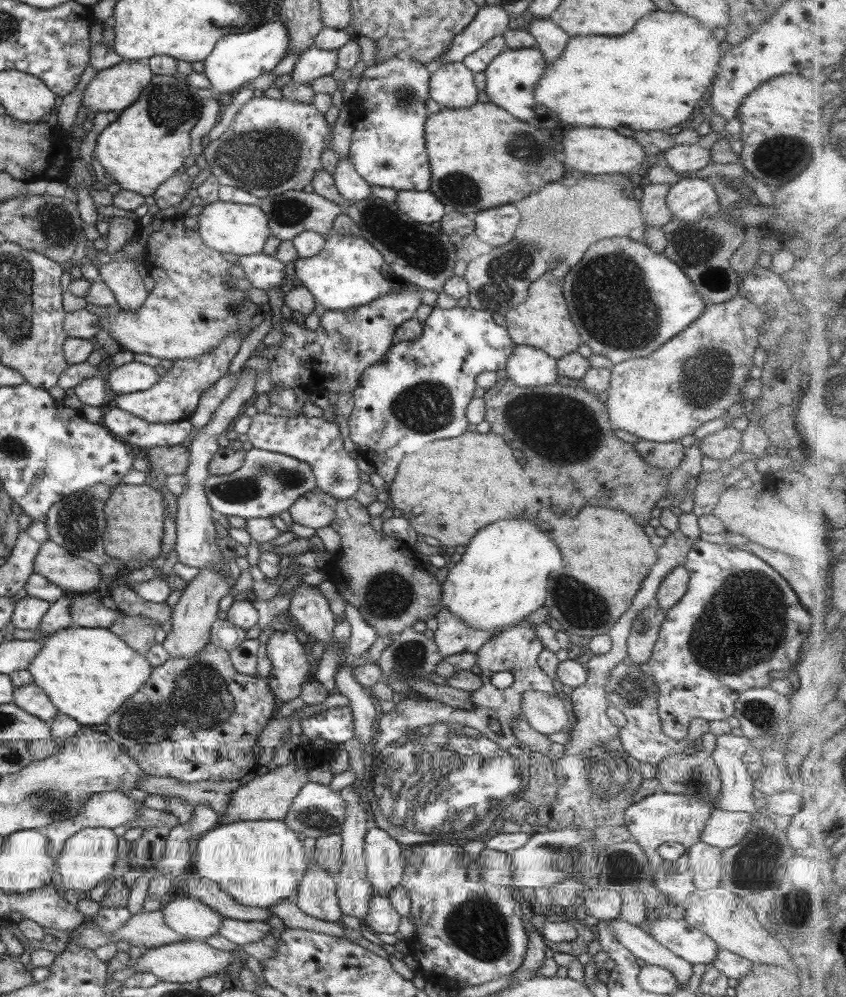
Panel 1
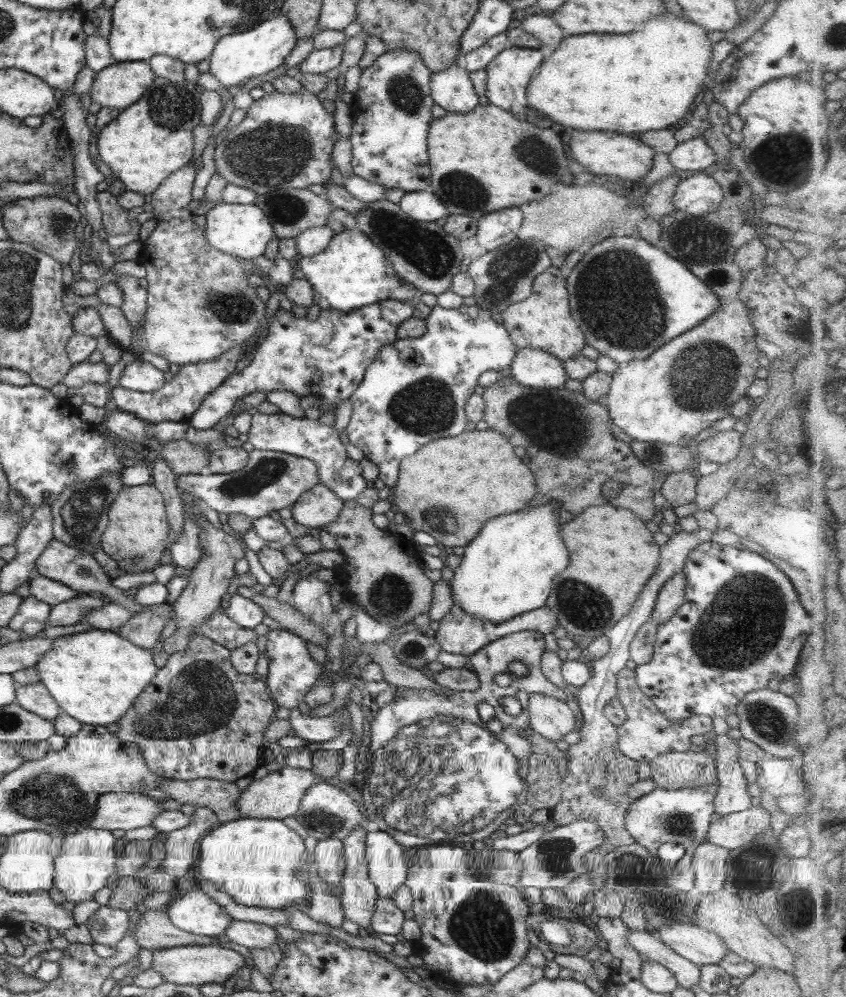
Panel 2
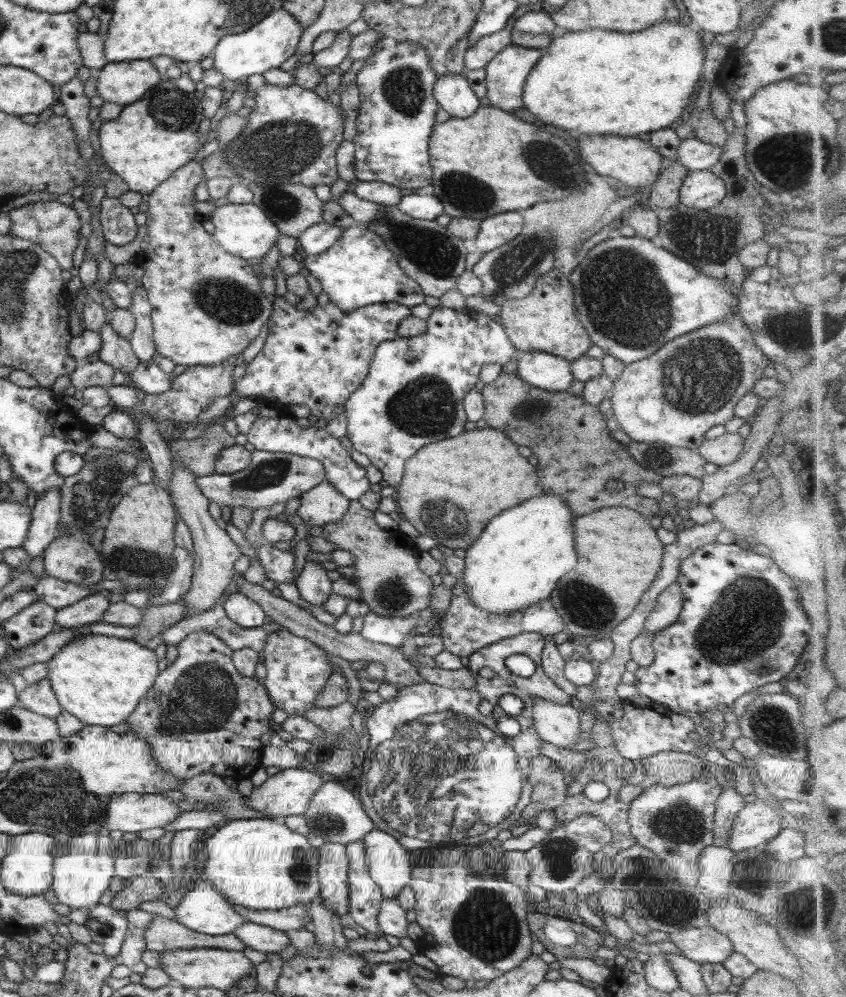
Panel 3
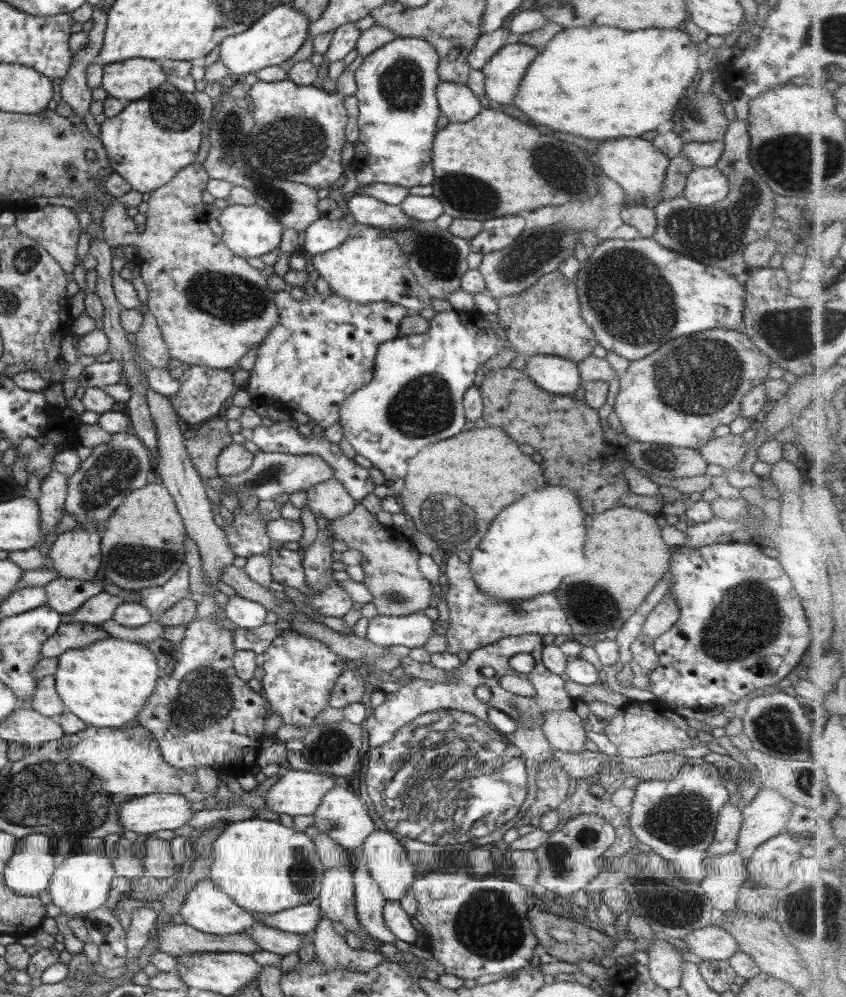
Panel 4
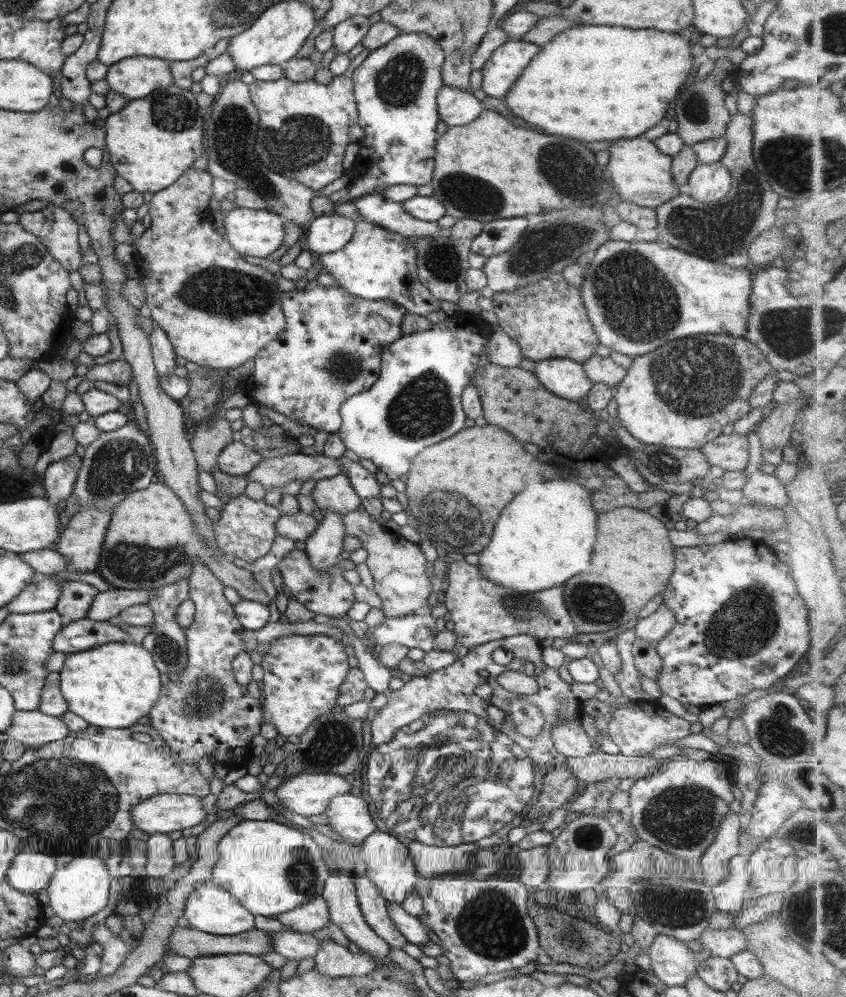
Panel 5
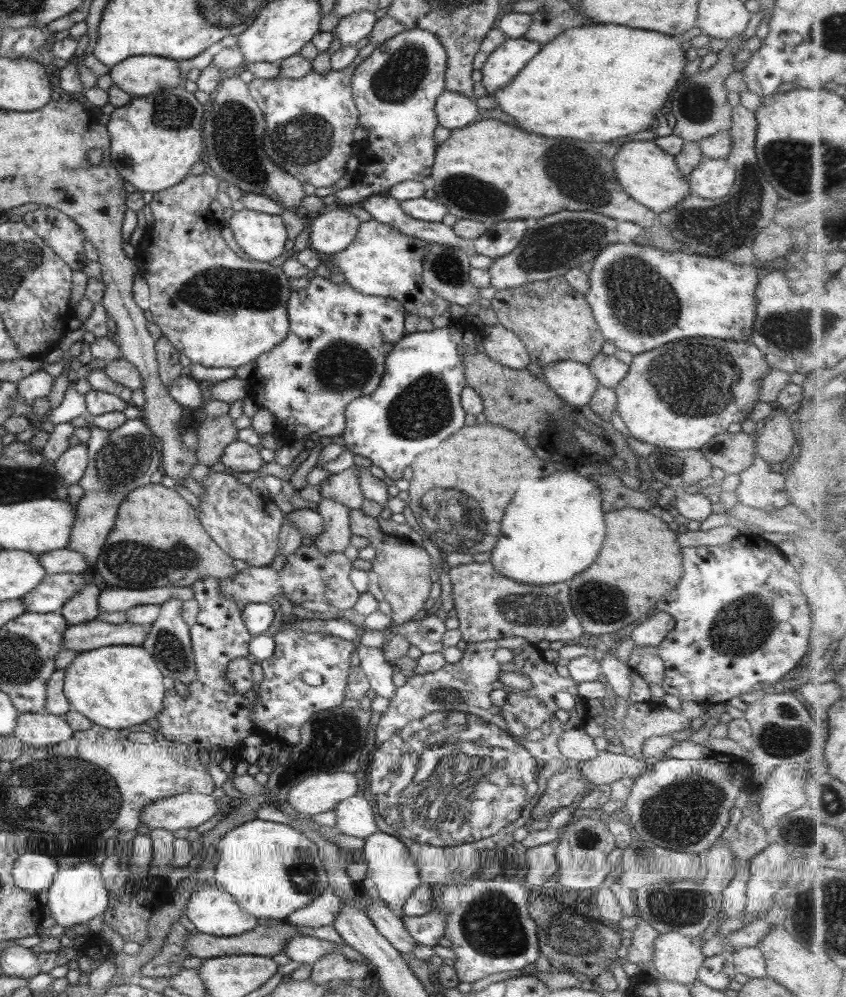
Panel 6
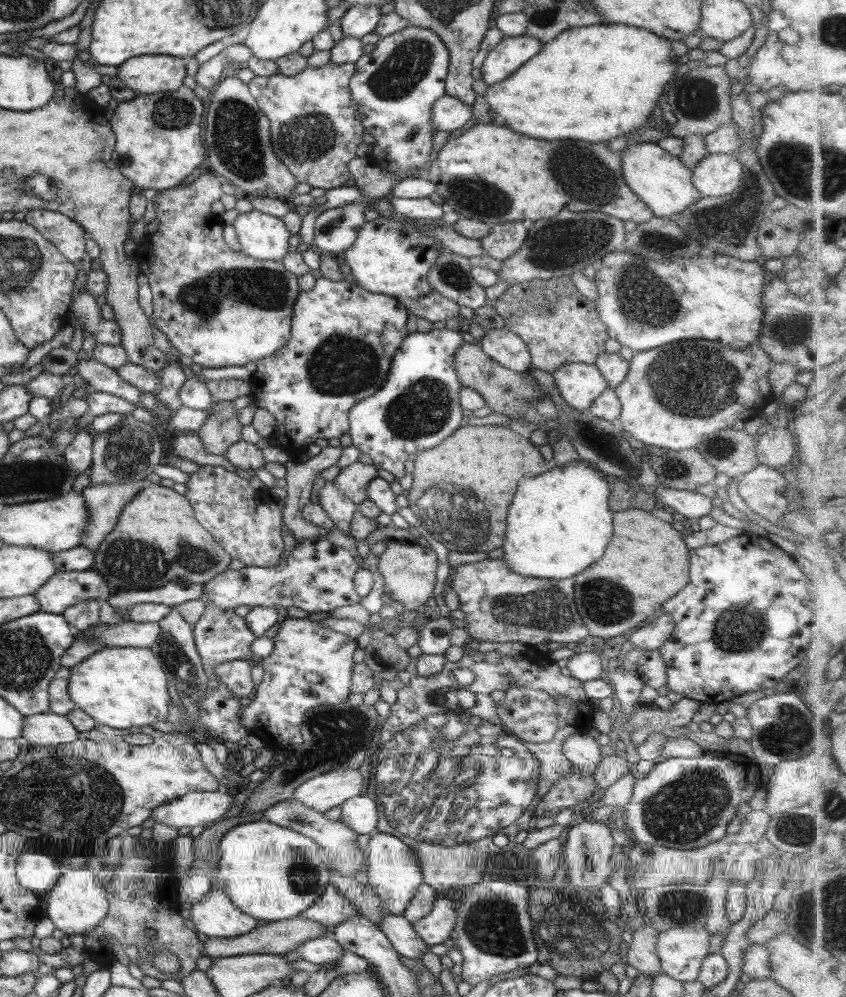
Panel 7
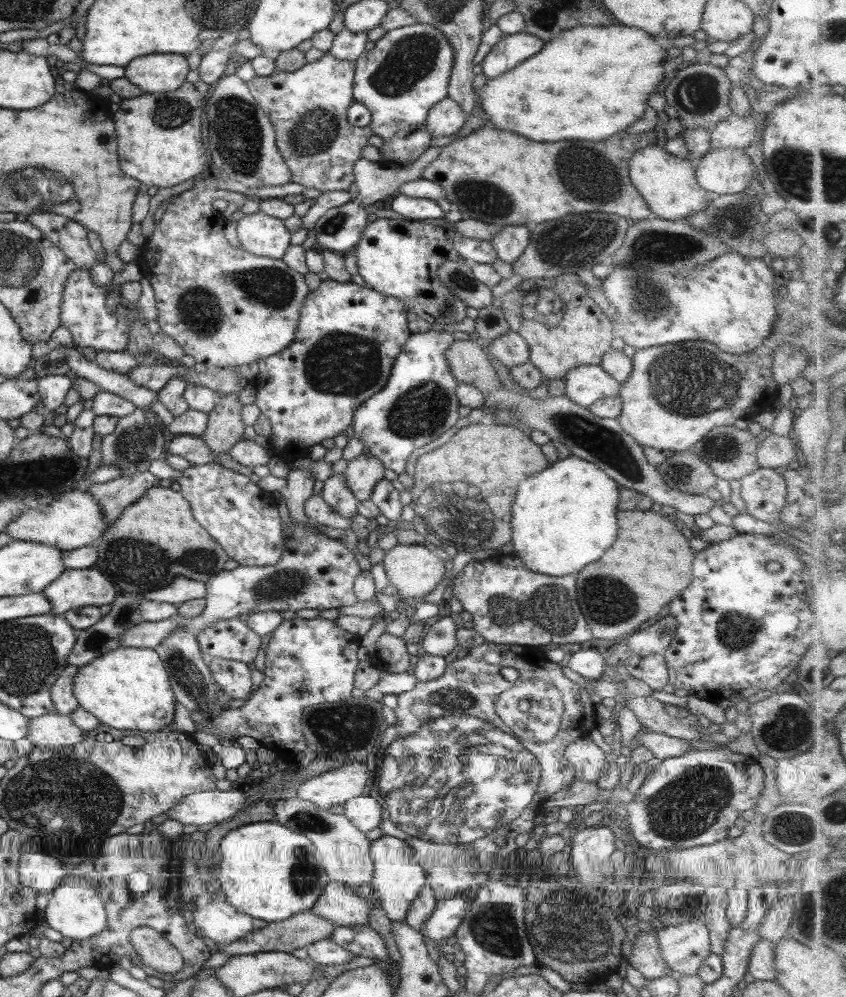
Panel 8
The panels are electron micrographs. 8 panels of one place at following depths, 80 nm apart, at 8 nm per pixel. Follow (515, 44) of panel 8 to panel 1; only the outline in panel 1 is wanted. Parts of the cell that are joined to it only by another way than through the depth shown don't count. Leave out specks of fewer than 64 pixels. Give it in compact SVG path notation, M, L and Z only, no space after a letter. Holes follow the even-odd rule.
M534 47L520 50L507 49L495 56L483 72L485 75L484 91L489 102L517 120L523 120L523 122L531 120L534 115L531 108L535 105L533 91L535 91L539 79L543 77L545 64L541 53Z

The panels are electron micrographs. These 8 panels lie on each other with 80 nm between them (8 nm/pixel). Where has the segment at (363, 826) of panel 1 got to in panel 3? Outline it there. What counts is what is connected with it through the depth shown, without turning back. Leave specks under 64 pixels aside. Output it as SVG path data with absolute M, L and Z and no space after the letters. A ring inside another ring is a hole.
M357 839L344 844L348 862L346 872L348 886L347 912L351 920L364 928L371 937L381 937L378 931L376 914L379 910L382 894L371 880L364 855L364 842Z

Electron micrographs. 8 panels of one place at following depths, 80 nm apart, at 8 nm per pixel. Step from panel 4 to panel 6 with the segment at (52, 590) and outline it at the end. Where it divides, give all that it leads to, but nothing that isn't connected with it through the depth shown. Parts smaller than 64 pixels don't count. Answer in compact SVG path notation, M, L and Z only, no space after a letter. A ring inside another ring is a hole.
M97 583L83 586L73 598L69 598L69 602L66 602L58 613L65 619L67 625L93 620L99 615L97 596L100 592L100 586Z

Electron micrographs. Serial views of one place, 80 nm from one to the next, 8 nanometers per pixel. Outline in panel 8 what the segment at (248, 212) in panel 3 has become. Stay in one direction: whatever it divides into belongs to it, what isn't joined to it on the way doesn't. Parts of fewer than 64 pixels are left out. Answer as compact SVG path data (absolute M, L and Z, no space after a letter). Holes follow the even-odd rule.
M261 211L243 215L236 222L236 235L240 249L255 256L280 259L290 245L290 232L284 222Z

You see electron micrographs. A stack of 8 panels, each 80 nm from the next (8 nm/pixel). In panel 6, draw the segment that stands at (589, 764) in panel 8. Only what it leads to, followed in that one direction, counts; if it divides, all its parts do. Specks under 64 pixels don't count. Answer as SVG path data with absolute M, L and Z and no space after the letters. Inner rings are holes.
M581 727L564 730L558 736L557 746L560 753L571 764L594 759L599 753L593 744L592 738L584 733Z

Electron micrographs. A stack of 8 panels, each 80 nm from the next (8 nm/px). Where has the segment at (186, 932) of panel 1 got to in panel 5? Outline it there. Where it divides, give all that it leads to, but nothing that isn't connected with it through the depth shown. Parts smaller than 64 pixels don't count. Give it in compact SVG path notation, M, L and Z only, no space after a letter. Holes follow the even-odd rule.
M212 878L198 883L189 893L182 915L192 929L215 936L233 936L254 928L253 915Z

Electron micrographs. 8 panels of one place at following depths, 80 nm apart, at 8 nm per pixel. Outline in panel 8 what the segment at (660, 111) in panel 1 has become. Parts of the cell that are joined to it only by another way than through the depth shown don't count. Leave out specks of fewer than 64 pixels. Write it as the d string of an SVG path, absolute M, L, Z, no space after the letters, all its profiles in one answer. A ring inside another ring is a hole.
M623 25L570 28L559 32L535 56L517 64L513 70L485 82L477 99L488 116L488 124L491 122L499 130L515 132L535 142L605 140L642 118L647 98L663 80L666 48L656 40L644 30Z

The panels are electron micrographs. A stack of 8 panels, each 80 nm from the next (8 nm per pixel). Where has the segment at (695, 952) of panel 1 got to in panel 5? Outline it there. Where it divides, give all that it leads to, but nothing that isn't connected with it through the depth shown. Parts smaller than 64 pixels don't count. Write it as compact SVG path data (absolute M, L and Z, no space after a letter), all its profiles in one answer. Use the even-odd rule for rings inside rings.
M729 927L728 929L705 929L696 938L699 947L709 952L711 958L730 958L736 952L744 950L744 934L742 930Z

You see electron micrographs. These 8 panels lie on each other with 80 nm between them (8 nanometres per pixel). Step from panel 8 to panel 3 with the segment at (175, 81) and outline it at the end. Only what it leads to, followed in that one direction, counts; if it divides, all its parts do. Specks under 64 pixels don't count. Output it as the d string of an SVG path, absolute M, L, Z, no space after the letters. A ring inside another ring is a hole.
M149 60L106 62L100 69L95 89L103 103L125 107L139 100L139 97L160 81L160 74Z

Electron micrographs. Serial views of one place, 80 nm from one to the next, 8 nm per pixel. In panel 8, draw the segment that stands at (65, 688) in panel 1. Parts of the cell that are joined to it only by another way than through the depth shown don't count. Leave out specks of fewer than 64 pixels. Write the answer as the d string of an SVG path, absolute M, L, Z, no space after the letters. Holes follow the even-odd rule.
M119 646L107 652L107 655L96 657L77 670L72 679L72 693L79 707L92 714L99 723L117 731L153 732L173 722L174 694L166 669L153 649Z

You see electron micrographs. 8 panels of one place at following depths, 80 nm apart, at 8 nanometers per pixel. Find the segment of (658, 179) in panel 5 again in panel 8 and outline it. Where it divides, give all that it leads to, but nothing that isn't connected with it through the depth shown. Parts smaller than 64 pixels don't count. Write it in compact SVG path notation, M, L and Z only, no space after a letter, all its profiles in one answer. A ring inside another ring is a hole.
M657 145L634 150L627 161L627 172L631 185L646 202L653 216L663 220L679 220L687 213L697 212L712 197L697 185L694 163L677 158Z

